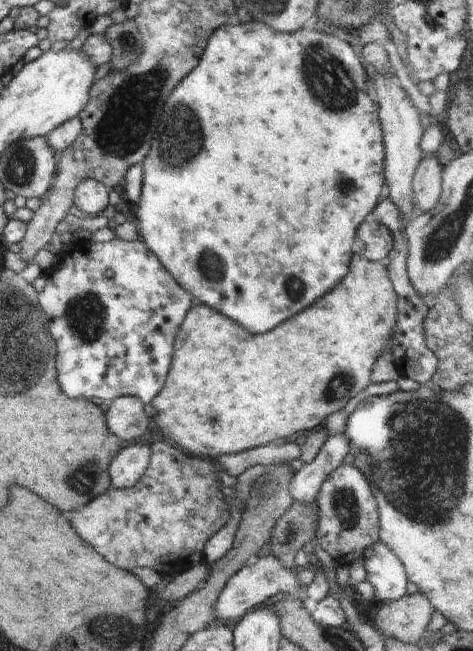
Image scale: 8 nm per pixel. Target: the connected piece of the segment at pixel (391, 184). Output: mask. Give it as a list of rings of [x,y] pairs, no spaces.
[[[392,69],[390,78],[384,78],[384,76],[374,78],[372,74],[369,76],[371,77],[370,82],[376,86],[376,95],[378,96],[378,113],[386,148],[385,183],[388,186],[389,199],[404,212],[404,217],[408,220],[418,214],[423,214],[420,210],[414,210],[414,204],[412,204],[412,198],[414,198],[412,178],[418,169],[418,164],[423,160],[419,145],[425,130],[420,124],[420,110],[414,106],[410,96],[401,86],[402,82],[397,78],[394,69]]]

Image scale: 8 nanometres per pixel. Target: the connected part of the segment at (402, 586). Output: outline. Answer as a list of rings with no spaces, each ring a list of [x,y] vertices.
[[[377,541],[363,555],[367,580],[376,591],[375,600],[387,603],[402,599],[408,594],[406,570],[402,562],[385,546]]]

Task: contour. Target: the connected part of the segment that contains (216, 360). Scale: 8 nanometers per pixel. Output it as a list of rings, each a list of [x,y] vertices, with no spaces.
[[[360,254],[352,256],[348,274],[342,278],[342,282],[338,282],[338,286],[334,290],[330,290],[330,294],[324,294],[324,298],[314,302],[314,306],[310,306],[304,312],[288,318],[286,322],[278,324],[274,330],[264,332],[264,334],[250,334],[248,330],[242,330],[242,326],[234,324],[230,318],[218,314],[216,310],[212,310],[208,306],[191,306],[178,328],[176,338],[174,338],[173,362],[168,376],[166,376],[164,387],[152,400],[157,412],[153,419],[153,428],[162,432],[164,438],[170,438],[174,445],[178,444],[178,447],[182,448],[183,451],[185,450],[186,453],[213,461],[223,454],[238,454],[244,450],[250,450],[250,448],[264,446],[278,438],[288,438],[301,430],[312,431],[317,429],[326,423],[330,414],[343,411],[349,400],[352,400],[356,394],[360,394],[371,384],[370,376],[372,376],[374,364],[378,361],[378,356],[382,354],[382,350],[386,348],[390,339],[390,332],[396,327],[397,318],[397,296],[392,287],[386,265],[380,261],[368,261],[366,258],[362,258]]]

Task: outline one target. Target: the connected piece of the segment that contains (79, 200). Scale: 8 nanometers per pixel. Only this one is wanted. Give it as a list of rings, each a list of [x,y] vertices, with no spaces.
[[[82,180],[74,188],[72,204],[87,217],[100,216],[109,206],[109,191],[96,180]]]

